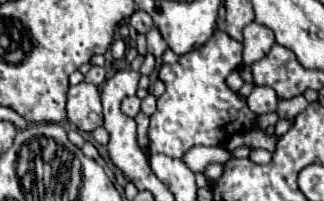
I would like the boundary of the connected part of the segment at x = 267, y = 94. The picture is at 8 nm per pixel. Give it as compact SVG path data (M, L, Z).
M257 85L251 91L251 95L247 97L247 101L249 101L249 109L253 109L253 113L257 113L257 115L277 109L277 95L267 85Z

